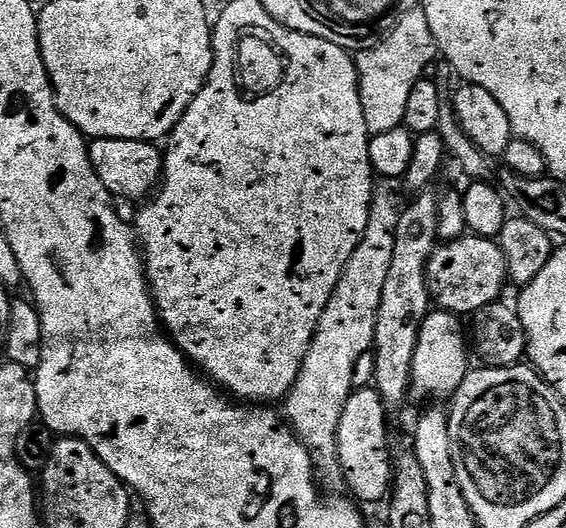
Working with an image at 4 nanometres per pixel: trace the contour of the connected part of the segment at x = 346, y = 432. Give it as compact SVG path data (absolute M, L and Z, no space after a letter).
M369 387L355 391L351 395L349 402L344 406L344 414L340 418L340 430L338 431L340 466L344 470L349 495L363 505L364 503L374 504L382 499L385 501L392 488L392 460L391 457L390 460L386 457L386 415L388 415L386 405L383 404L377 391Z

